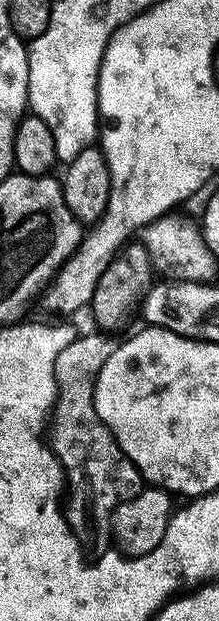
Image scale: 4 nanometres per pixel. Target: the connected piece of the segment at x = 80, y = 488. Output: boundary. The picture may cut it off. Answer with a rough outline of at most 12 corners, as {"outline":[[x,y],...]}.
{"outline":[[56,385],[49,445],[65,513],[96,555],[145,488],[94,404]]}

